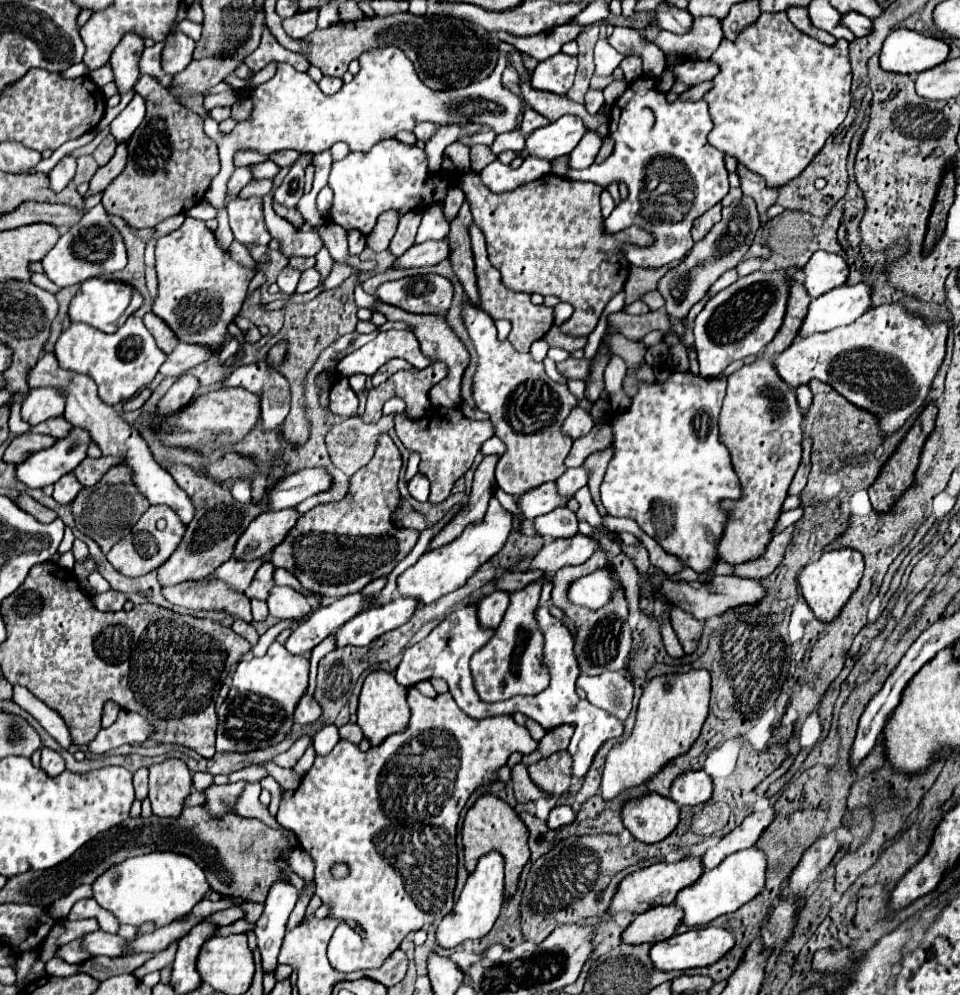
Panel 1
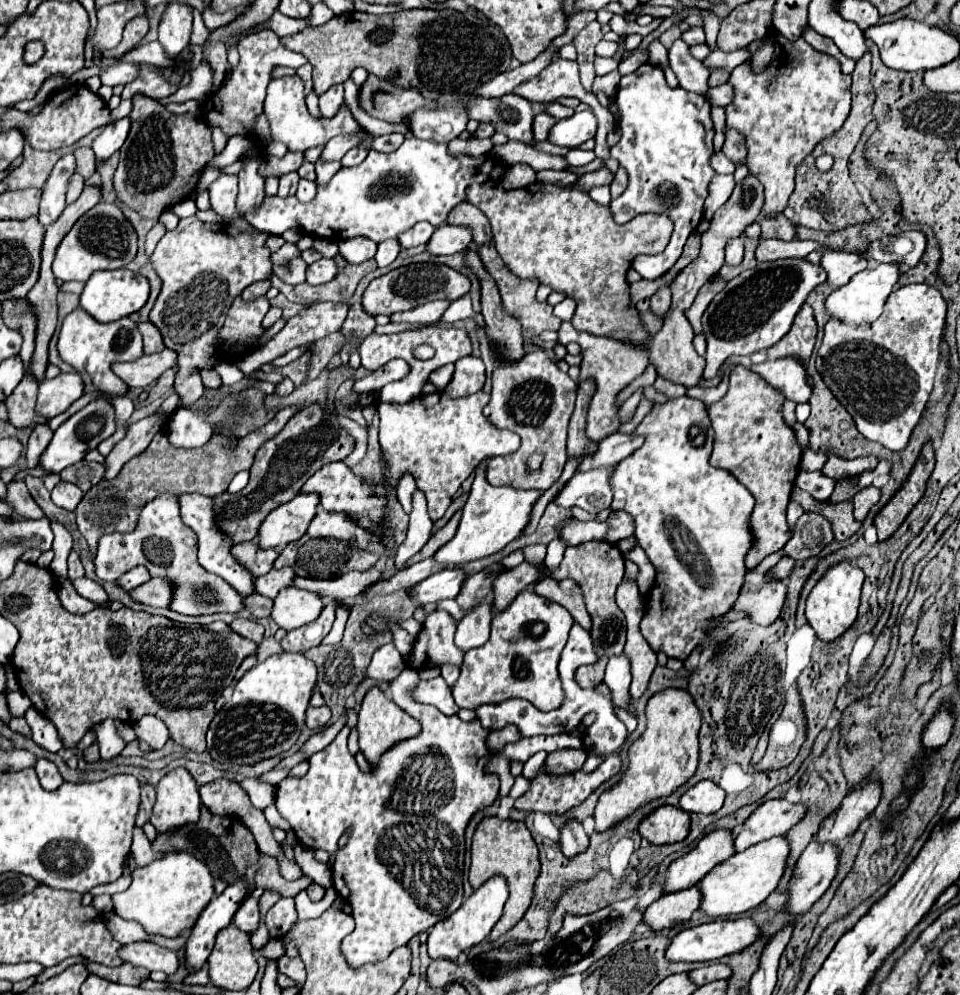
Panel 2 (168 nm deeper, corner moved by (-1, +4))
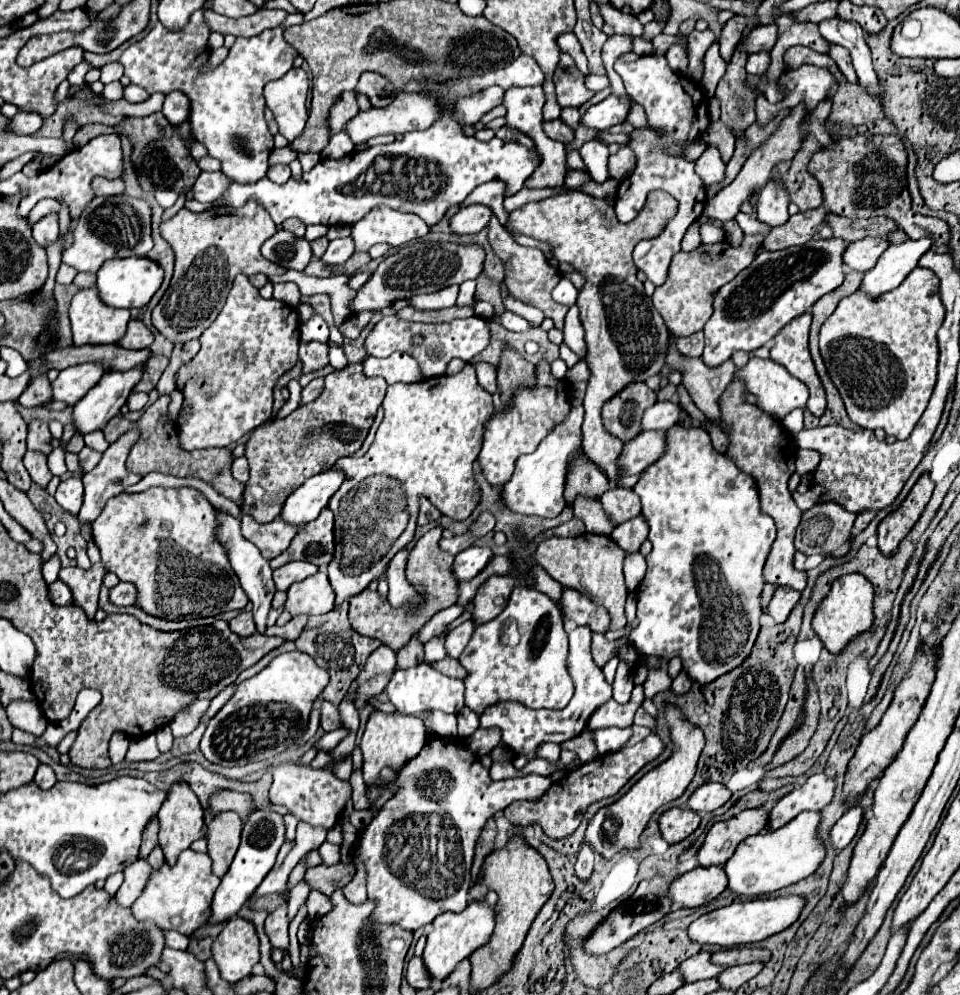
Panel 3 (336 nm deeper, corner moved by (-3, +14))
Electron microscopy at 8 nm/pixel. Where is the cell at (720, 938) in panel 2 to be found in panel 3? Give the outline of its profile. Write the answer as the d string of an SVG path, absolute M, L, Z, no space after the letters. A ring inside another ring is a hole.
M796 894L778 896L778 898L758 898L748 902L732 902L730 906L712 910L710 914L704 914L698 920L694 920L688 928L688 934L694 942L700 942L700 944L714 944L714 946L754 944L792 926L798 920L804 904L806 904L806 898Z

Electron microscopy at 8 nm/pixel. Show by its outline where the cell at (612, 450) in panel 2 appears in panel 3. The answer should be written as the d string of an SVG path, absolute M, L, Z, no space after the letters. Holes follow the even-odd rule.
M666 400L666 402L656 402L654 406L650 406L644 412L644 420L642 420L642 428L644 430L668 430L670 426L674 426L680 420L680 402L676 400Z

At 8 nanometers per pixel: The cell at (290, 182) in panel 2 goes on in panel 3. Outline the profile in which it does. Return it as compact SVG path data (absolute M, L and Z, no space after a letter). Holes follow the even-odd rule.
M286 164L270 166L268 172L266 172L266 178L270 178L270 180L276 182L276 184L284 184L284 182L290 178L290 168L288 168Z

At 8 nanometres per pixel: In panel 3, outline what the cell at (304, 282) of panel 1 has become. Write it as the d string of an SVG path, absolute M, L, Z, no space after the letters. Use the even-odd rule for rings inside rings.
M336 238L330 242L326 254L322 256L324 264L342 264L354 254L354 240L352 238Z

